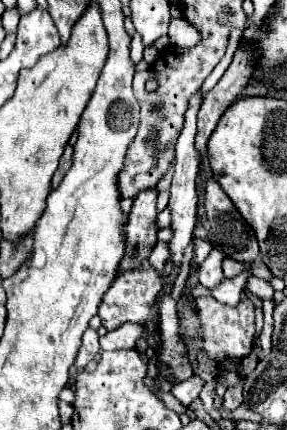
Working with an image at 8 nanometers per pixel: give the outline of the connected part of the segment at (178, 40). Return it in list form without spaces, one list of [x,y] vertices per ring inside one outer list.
[[[172,18],[170,22],[170,30],[168,30],[168,38],[174,46],[196,46],[196,42],[200,42],[200,32],[196,30],[196,26],[188,24],[184,18]]]

